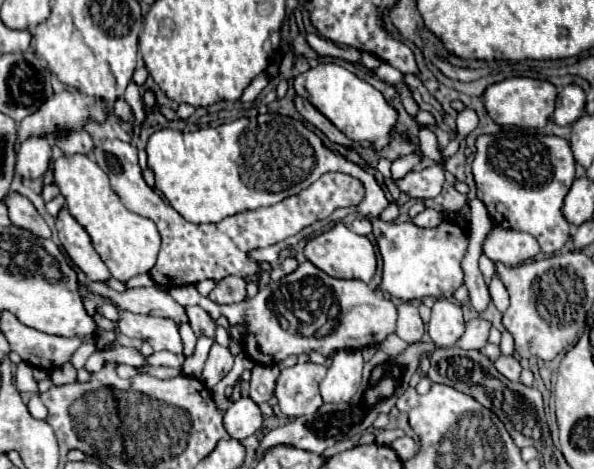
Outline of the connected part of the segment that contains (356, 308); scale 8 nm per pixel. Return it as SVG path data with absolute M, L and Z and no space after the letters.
M303 262L283 280L269 282L259 288L255 298L239 304L221 306L201 296L193 284L171 288L169 294L183 306L201 306L213 320L225 316L231 326L245 326L243 350L255 364L277 364L291 354L321 352L329 356L337 350L361 350L385 340L395 332L397 308L389 298L383 298L361 280L339 280L327 276L311 262Z

